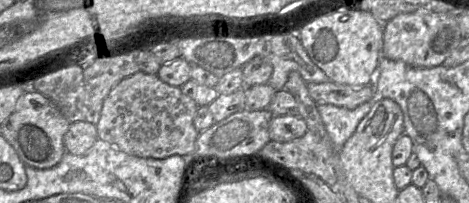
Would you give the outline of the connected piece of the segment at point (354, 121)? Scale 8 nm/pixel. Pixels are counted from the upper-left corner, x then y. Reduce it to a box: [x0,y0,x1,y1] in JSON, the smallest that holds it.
[317,101,373,153]

